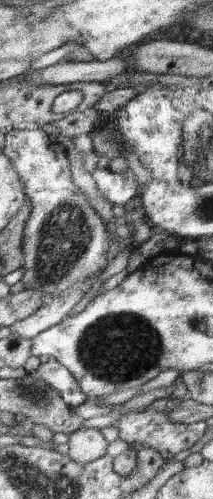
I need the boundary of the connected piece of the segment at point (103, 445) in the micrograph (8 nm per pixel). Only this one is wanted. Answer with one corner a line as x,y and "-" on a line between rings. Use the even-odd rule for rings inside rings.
80,428
70,433
67,455
78,465
89,464
107,454
108,440
100,430
95,428

